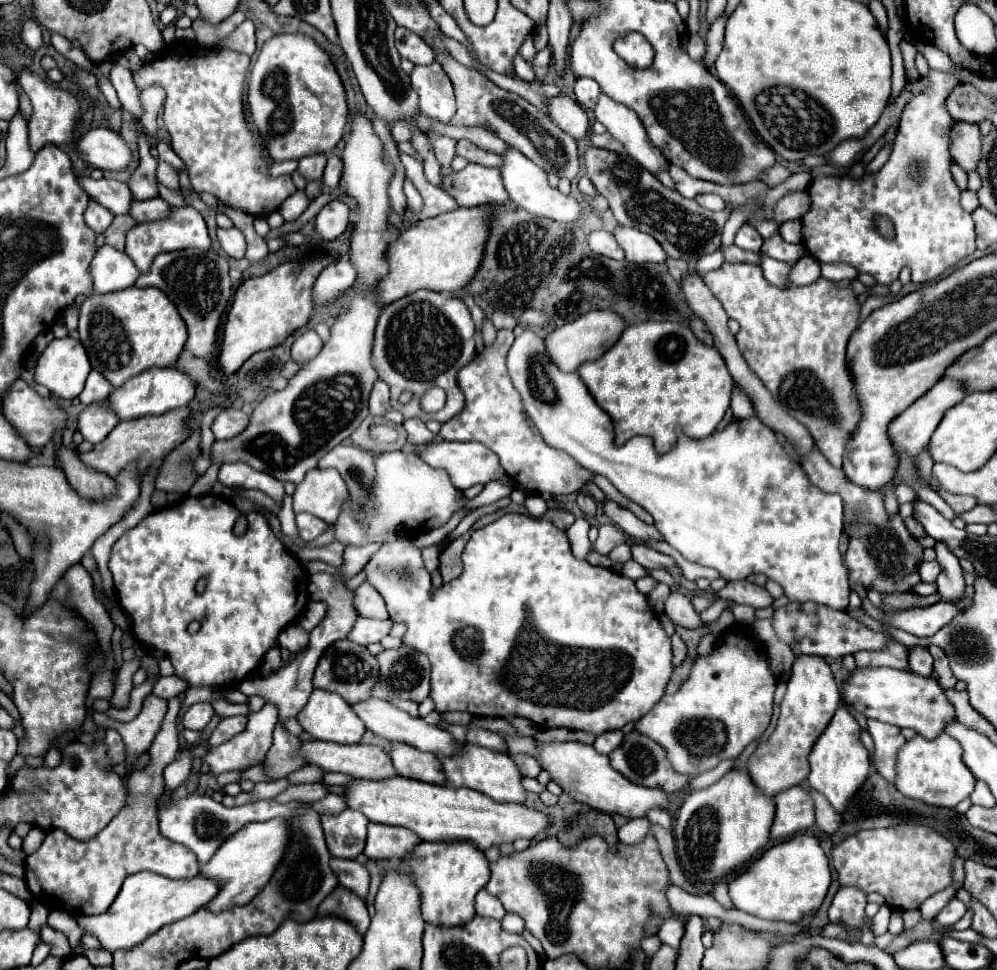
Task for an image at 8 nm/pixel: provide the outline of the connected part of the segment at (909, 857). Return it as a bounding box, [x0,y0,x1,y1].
[833,824,953,908]

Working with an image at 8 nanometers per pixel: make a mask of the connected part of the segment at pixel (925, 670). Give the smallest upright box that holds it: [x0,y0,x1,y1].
[909,646,933,676]

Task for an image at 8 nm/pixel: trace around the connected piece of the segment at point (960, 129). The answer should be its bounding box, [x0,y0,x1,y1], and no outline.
[951,120,981,172]

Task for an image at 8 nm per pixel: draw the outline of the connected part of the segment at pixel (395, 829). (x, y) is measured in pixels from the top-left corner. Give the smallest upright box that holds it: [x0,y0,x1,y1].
[363,824,421,858]

